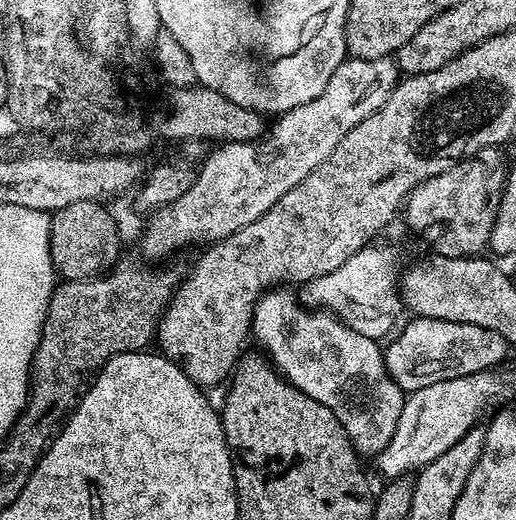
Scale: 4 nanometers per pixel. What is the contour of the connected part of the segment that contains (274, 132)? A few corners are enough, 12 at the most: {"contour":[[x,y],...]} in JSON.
{"contour":[[344,58],[257,142],[225,142],[154,211],[148,263],[233,236],[301,184],[401,81]]}

